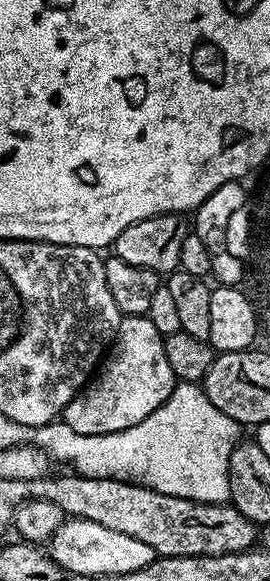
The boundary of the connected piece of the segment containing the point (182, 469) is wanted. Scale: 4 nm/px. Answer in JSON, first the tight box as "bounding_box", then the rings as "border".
{"bounding_box":[28,382,239,503],"border":[[[178,382],[173,388],[171,397],[151,417],[139,421],[131,429],[123,429],[119,433],[106,435],[84,435],[75,433],[71,425],[64,421],[54,421],[42,427],[28,428],[28,442],[34,447],[48,453],[50,460],[70,463],[72,470],[78,475],[90,475],[100,479],[124,479],[140,483],[152,491],[167,493],[171,497],[183,497],[196,503],[229,503],[229,458],[239,442],[239,424],[227,417],[227,413],[219,413],[215,405],[205,395],[204,386],[195,383]]]}

